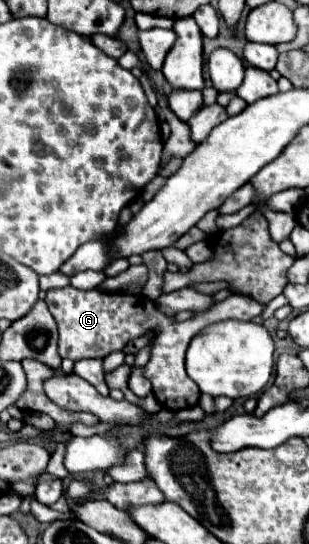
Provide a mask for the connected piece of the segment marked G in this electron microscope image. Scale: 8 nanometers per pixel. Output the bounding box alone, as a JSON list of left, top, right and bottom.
[45,285,263,411]

